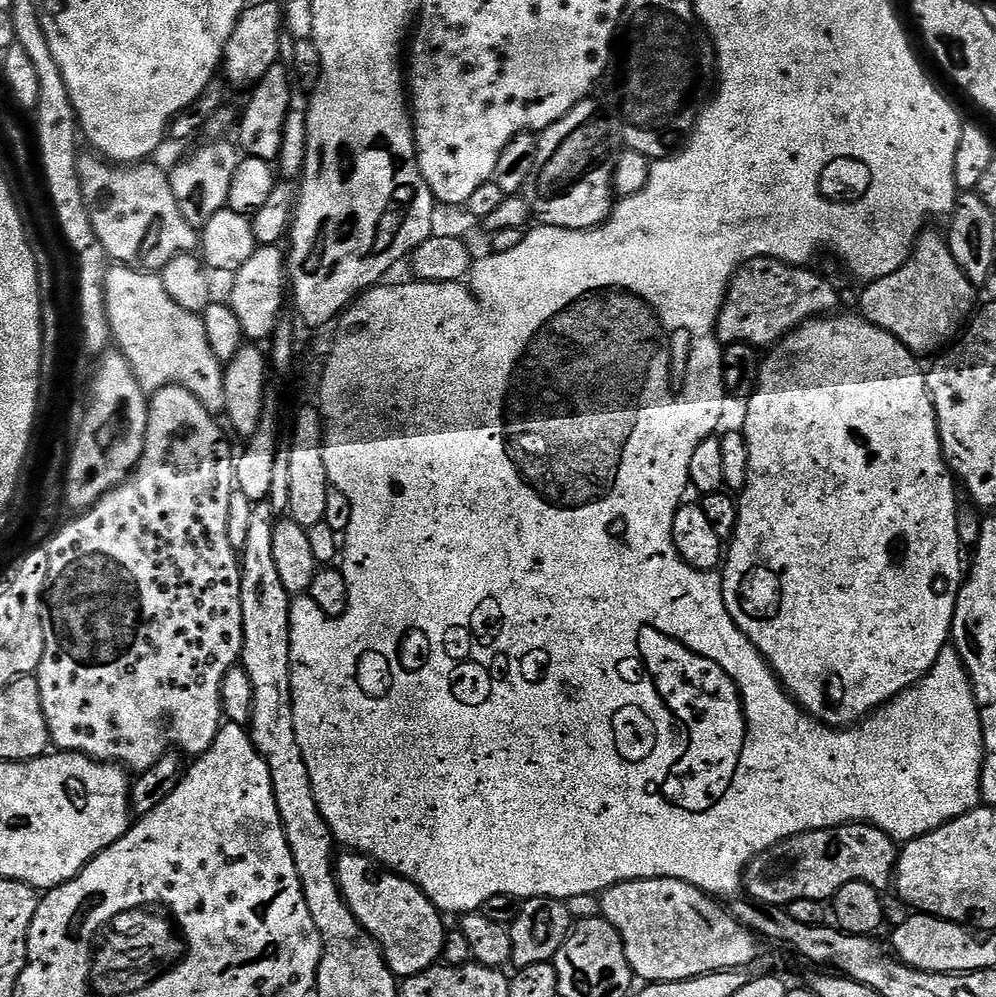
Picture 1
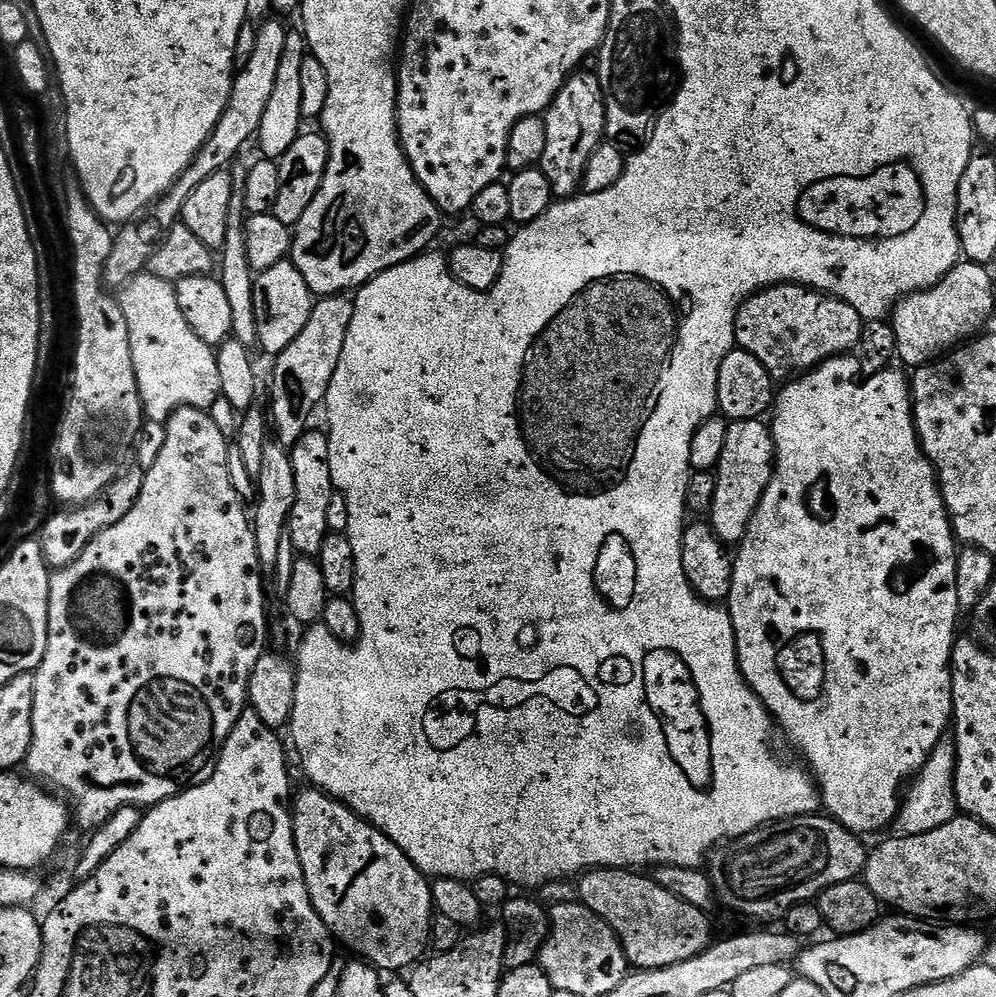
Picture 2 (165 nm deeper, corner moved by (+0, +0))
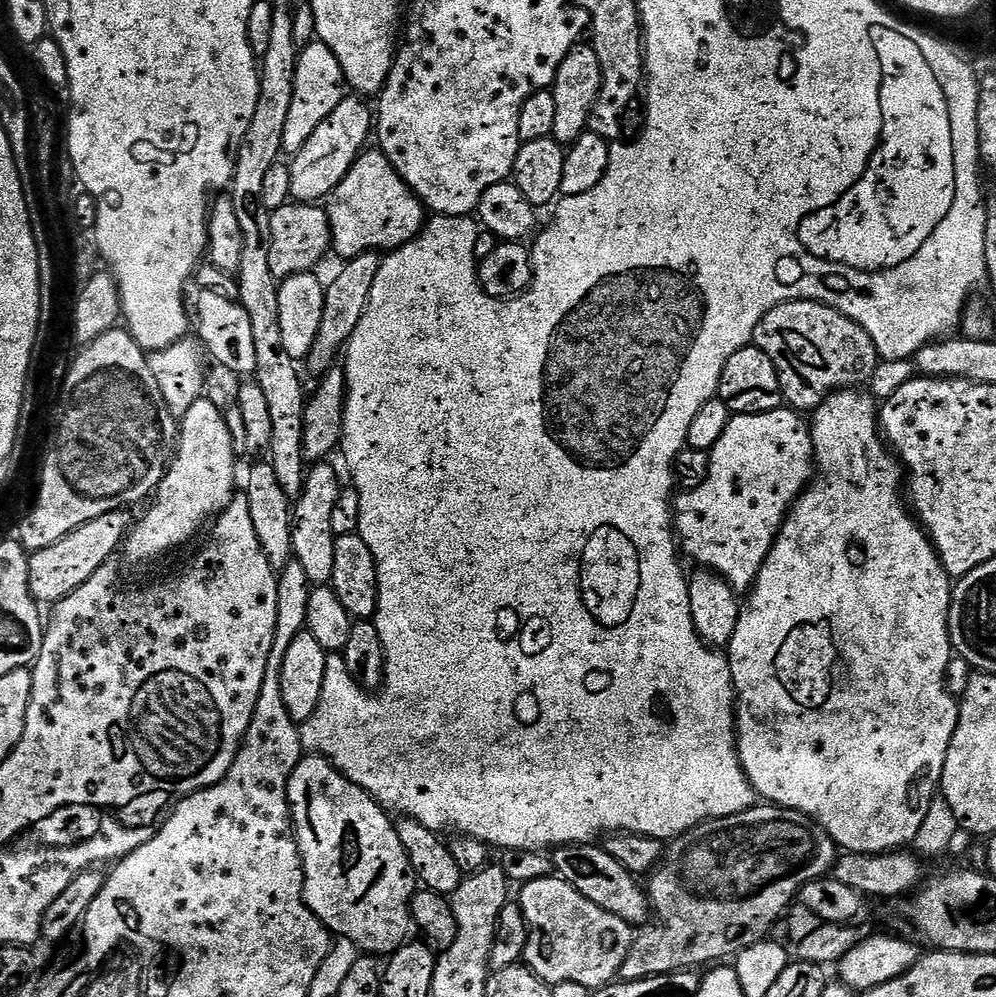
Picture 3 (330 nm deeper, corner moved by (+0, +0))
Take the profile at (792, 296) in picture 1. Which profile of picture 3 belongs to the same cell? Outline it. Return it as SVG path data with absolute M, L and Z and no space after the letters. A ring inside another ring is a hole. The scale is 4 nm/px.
M791 300L770 310L770 314L758 322L752 339L755 347L763 350L766 358L774 362L787 407L801 414L815 413L826 397L837 390L856 390L864 386L860 384L866 383L875 374L878 365L876 347L870 334L866 334L858 322L846 318L846 314L816 300Z

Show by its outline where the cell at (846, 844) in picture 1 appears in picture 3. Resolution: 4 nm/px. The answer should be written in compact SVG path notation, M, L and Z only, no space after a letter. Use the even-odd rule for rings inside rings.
M753 806L739 812L733 816L727 816L721 820L709 820L706 824L700 824L691 832L676 837L667 845L663 861L655 872L651 873L650 879L646 884L646 895L650 905L650 912L654 919L643 925L635 933L630 950L622 962L618 976L621 981L625 980L646 980L651 976L671 977L673 972L686 972L689 970L703 969L703 964L707 966L715 965L717 962L724 962L729 958L735 957L742 950L754 946L760 940L769 935L768 932L777 927L778 921L784 915L789 904L799 897L802 886L806 886L812 880L827 877L833 871L838 859L838 846L832 841L832 835L827 832L822 825L811 820L808 816L803 816L801 812L796 812L793 808L777 808L775 806Z

